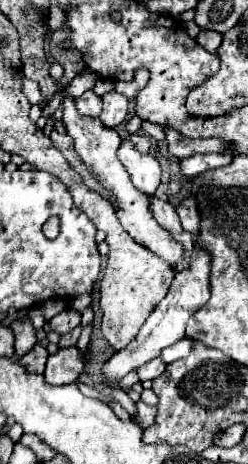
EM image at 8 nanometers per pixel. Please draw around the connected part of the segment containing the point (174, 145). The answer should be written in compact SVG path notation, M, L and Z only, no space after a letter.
M165 128L167 134L167 142L169 142L169 154L177 156L177 158L187 158L199 152L227 152L229 154L229 144L221 142L217 138L199 138L199 140L191 140L185 138L181 134L177 134L173 128Z

